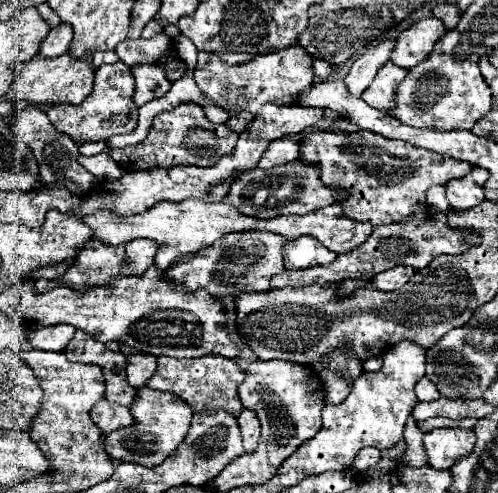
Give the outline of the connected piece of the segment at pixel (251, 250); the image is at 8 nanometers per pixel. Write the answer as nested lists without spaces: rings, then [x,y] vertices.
[[[247,231],[225,235],[221,241],[213,243],[205,251],[199,251],[189,257],[189,261],[173,265],[165,271],[169,281],[185,285],[189,291],[197,287],[207,289],[215,297],[239,297],[241,293],[265,293],[271,289],[271,277],[283,271],[281,247],[287,239],[277,239],[277,235],[269,235],[263,231]]]

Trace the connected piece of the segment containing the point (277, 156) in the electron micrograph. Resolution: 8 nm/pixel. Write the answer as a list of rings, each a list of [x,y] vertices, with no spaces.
[[[283,135],[281,139],[275,139],[273,143],[269,143],[257,167],[269,169],[275,165],[291,163],[293,159],[299,157],[299,143],[301,143],[301,135]]]

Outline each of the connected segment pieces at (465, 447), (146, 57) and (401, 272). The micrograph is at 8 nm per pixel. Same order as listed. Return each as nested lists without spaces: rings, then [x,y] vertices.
[[[433,429],[425,433],[423,447],[427,451],[429,467],[451,469],[461,457],[473,451],[473,431],[471,429]]]
[[[165,33],[151,39],[125,39],[117,45],[115,53],[129,67],[133,63],[157,63],[163,53],[171,51],[171,41]]]
[[[397,265],[389,271],[379,273],[377,277],[373,277],[373,283],[381,289],[381,291],[393,291],[399,289],[401,285],[405,285],[411,277],[413,277],[415,269],[413,267],[405,267],[405,265]]]

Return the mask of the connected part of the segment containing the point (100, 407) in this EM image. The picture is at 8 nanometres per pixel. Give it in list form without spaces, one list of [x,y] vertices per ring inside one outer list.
[[[107,399],[97,401],[95,407],[91,407],[89,417],[91,417],[91,421],[93,421],[103,433],[117,431],[117,429],[129,427],[129,425],[133,423],[133,417],[131,417],[131,413],[129,413],[127,407],[109,403]]]

